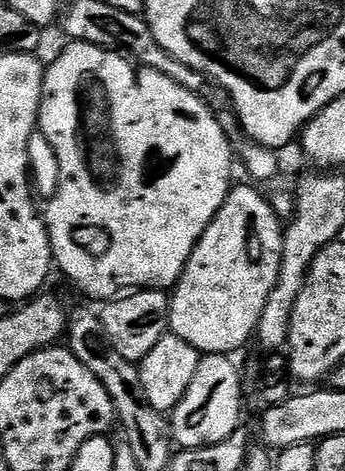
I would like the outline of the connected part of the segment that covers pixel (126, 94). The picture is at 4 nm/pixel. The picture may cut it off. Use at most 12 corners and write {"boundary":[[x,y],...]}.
{"boundary":[[76,41],[45,67],[53,265],[177,286],[230,195],[195,94]]}

